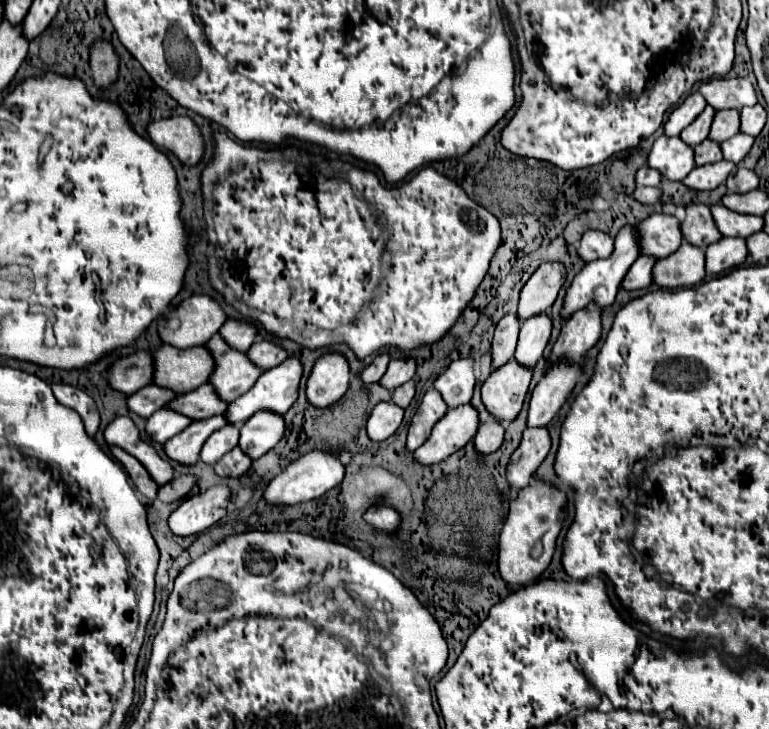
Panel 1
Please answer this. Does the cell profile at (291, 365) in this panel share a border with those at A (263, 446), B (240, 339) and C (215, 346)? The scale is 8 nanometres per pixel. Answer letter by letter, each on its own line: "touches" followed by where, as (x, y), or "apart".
A: touches (261, 411)
B: apart
C: touches (247, 389)

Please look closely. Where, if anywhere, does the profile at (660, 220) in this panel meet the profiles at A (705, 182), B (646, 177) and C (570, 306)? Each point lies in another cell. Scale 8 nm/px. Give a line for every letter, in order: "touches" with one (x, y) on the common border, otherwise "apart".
A: apart
B: apart
C: touches (637, 239)

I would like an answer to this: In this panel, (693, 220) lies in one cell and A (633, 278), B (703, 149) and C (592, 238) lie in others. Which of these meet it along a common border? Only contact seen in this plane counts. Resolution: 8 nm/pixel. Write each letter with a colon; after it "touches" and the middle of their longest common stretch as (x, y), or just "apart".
A: apart
B: apart
C: apart

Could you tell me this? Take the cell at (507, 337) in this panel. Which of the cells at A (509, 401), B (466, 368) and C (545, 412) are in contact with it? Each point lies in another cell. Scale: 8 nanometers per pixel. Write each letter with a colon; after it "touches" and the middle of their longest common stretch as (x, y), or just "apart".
A: touches (503, 365)
B: apart
C: apart

